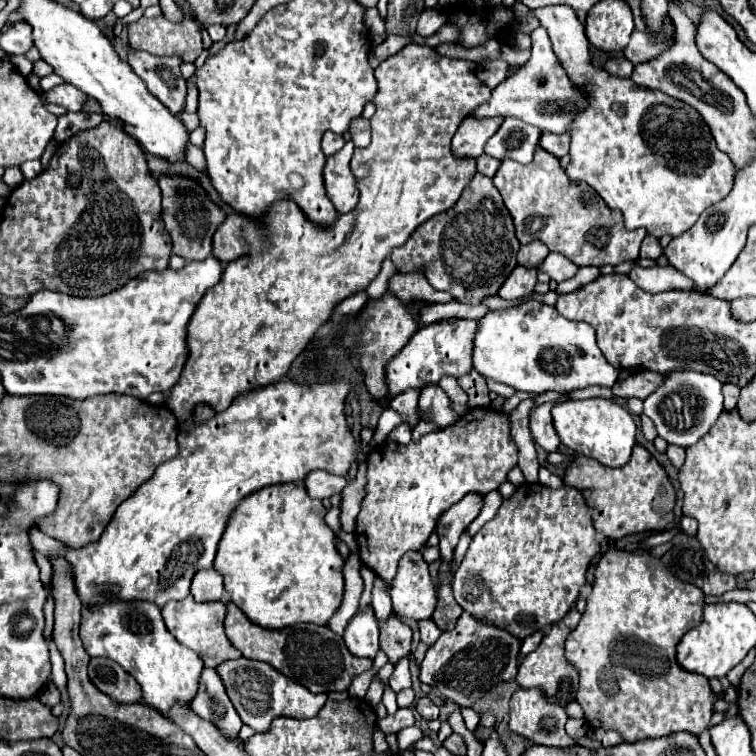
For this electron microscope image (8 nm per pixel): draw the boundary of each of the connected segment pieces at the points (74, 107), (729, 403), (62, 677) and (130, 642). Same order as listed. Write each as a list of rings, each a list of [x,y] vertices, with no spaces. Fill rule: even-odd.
[[[70,84],[54,86],[52,90],[46,92],[46,98],[52,104],[64,106],[68,112],[80,112],[80,110],[84,110],[84,104],[88,102],[88,96]]]
[[[724,384],[722,386],[722,394],[724,394],[724,408],[726,410],[732,410],[738,402],[738,394],[740,394],[740,388],[736,384]]]
[[[50,644],[50,660],[52,660],[52,682],[58,686],[58,690],[66,688],[66,672],[64,672],[64,662],[60,652],[56,650],[56,644]]]
[[[110,602],[102,610],[82,610],[80,638],[90,656],[110,658],[130,672],[142,686],[144,702],[162,716],[168,716],[174,704],[190,708],[198,692],[204,662],[166,630],[158,606],[150,606],[148,602]]]

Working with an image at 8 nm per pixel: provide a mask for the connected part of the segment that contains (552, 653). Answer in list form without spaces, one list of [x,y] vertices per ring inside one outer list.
[[[570,610],[566,614],[566,618],[558,620],[556,624],[552,624],[552,628],[544,634],[542,642],[538,644],[538,648],[534,652],[526,654],[520,660],[518,676],[516,676],[516,682],[518,682],[520,688],[538,688],[538,690],[544,692],[548,702],[554,702],[554,704],[566,704],[566,702],[576,698],[578,674],[576,674],[576,670],[572,670],[572,666],[564,658],[564,640],[578,626],[578,622],[580,622],[580,612],[578,610]]]

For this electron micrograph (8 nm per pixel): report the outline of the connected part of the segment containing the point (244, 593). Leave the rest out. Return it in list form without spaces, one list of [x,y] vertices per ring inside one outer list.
[[[274,484],[246,496],[230,514],[220,538],[214,570],[224,576],[228,598],[258,626],[284,628],[296,622],[328,624],[342,602],[344,560],[336,550],[336,536],[324,524],[324,506],[308,496],[304,484]]]

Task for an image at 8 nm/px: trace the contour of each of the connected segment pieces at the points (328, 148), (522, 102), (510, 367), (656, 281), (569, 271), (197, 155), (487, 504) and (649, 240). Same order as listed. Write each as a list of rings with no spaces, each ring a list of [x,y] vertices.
[[[330,130],[324,132],[324,136],[322,136],[322,152],[324,152],[326,156],[336,154],[342,146],[344,146],[344,138],[342,138],[340,134],[330,132]]]
[[[540,26],[530,32],[532,38],[532,56],[530,60],[520,66],[512,76],[508,76],[504,82],[498,84],[498,88],[492,90],[492,96],[488,102],[484,102],[474,116],[514,116],[520,118],[532,126],[538,126],[540,130],[548,130],[554,134],[568,134],[574,118],[586,110],[586,104],[590,102],[586,92],[578,90],[578,86],[570,80],[568,72],[562,68],[560,60],[556,58],[550,38],[546,30]]]
[[[524,298],[506,310],[490,310],[478,320],[472,366],[484,378],[536,394],[548,390],[572,392],[586,386],[614,386],[618,378],[618,370],[602,356],[590,324],[572,322],[560,316],[554,306],[534,298]]]
[[[634,266],[628,276],[646,292],[664,292],[664,290],[672,290],[672,288],[688,290],[694,286],[690,282],[690,278],[682,276],[680,270],[674,270],[674,266],[666,266],[666,268],[662,268],[662,266],[654,266],[654,268]]]
[[[550,252],[536,270],[548,274],[556,282],[564,282],[564,280],[576,276],[576,272],[578,272],[578,268],[558,252]]]
[[[188,143],[186,147],[186,161],[194,168],[198,170],[204,170],[206,168],[206,160],[202,148],[196,147],[191,143]]]
[[[496,490],[484,494],[484,496],[482,496],[480,514],[474,518],[474,522],[470,522],[470,526],[466,528],[466,534],[468,534],[468,536],[474,536],[474,534],[498,512],[498,504],[502,504],[502,496],[500,496]]]
[[[646,236],[644,242],[642,242],[642,248],[640,248],[640,258],[652,258],[652,260],[656,260],[662,254],[664,254],[664,250],[662,250],[658,238]]]

